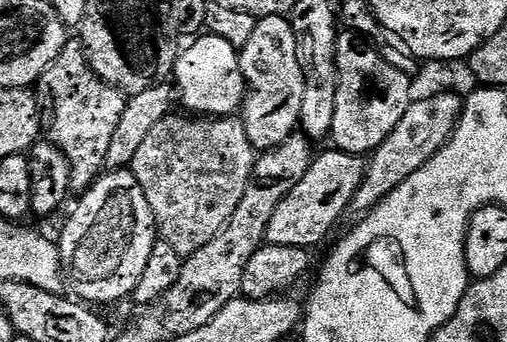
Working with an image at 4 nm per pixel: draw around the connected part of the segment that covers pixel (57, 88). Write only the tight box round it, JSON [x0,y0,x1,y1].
[35,41,127,188]

